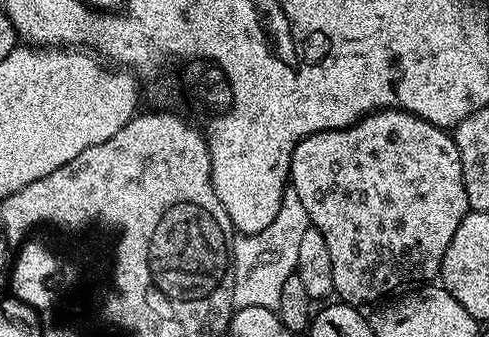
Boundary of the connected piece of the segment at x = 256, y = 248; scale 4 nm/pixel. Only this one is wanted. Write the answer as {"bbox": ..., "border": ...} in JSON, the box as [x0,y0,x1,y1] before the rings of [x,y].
{"bbox":[231,188,312,309],"border":[[[288,188],[283,192],[281,211],[277,211],[277,219],[265,227],[265,231],[239,235],[231,246],[231,270],[233,271],[233,303],[235,309],[245,307],[265,307],[274,309],[281,299],[281,286],[285,279],[295,272],[297,254],[305,231],[312,228],[309,215],[305,215],[305,207],[298,197],[297,191]]]}

